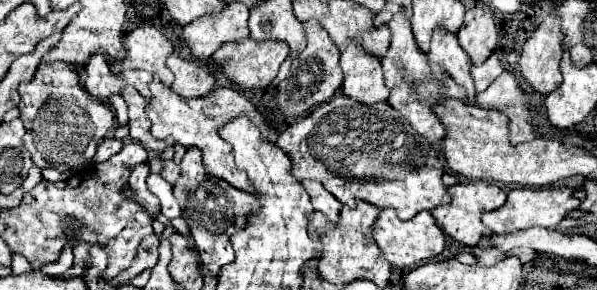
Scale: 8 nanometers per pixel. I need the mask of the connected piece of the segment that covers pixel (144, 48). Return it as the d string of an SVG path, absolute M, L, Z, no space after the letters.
M138 26L126 38L128 54L122 62L112 64L114 72L146 70L158 74L164 84L172 84L174 76L166 68L166 58L172 54L172 42L154 26Z

